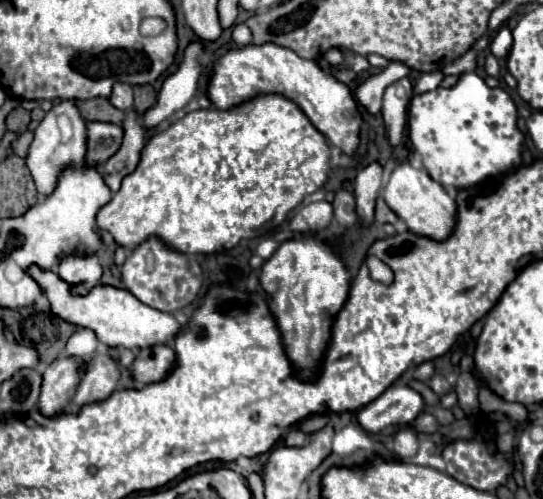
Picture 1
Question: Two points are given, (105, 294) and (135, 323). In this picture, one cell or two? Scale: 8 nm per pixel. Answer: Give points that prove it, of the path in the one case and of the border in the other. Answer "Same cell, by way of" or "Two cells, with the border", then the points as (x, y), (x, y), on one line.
Same cell, by way of (117, 309)

